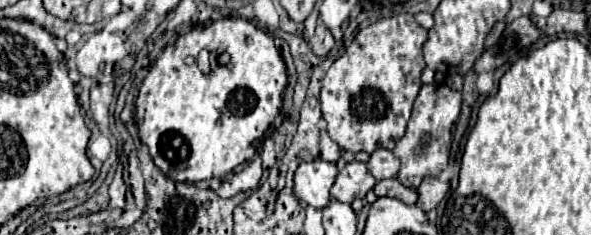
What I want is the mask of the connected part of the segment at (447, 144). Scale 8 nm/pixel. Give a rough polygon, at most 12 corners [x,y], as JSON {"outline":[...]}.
{"outline":[[421,87],[393,153],[417,189],[447,167],[461,93]]}

